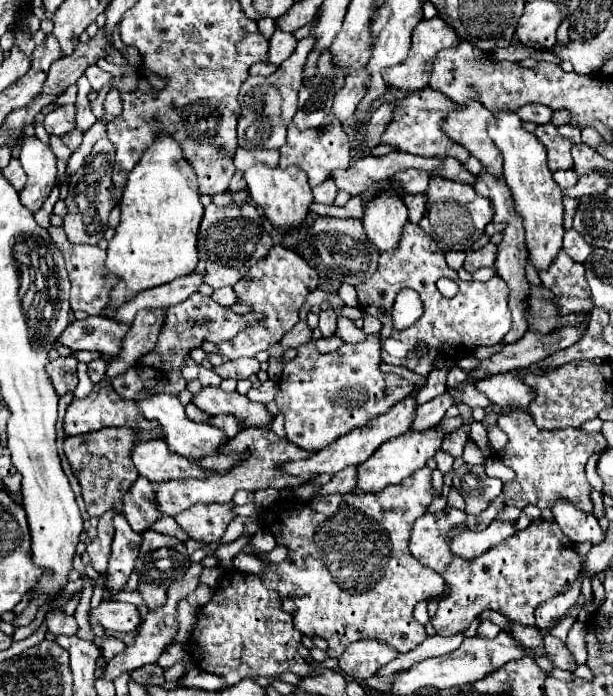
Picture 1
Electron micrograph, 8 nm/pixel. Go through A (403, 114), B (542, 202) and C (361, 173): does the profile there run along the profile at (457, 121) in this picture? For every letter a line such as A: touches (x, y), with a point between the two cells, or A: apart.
A: touches (449, 136)
B: touches (496, 145)
C: apart

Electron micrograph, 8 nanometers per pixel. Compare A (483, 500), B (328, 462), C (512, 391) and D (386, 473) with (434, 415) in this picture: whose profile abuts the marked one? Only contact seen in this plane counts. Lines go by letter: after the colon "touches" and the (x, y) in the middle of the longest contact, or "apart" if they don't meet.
A: apart
B: touches (414, 416)
C: apart
D: touches (422, 429)

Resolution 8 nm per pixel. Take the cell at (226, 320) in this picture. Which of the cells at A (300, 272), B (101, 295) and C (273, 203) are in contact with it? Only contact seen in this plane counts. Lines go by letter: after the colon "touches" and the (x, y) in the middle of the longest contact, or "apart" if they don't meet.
A: touches (245, 328)
B: apart
C: apart

